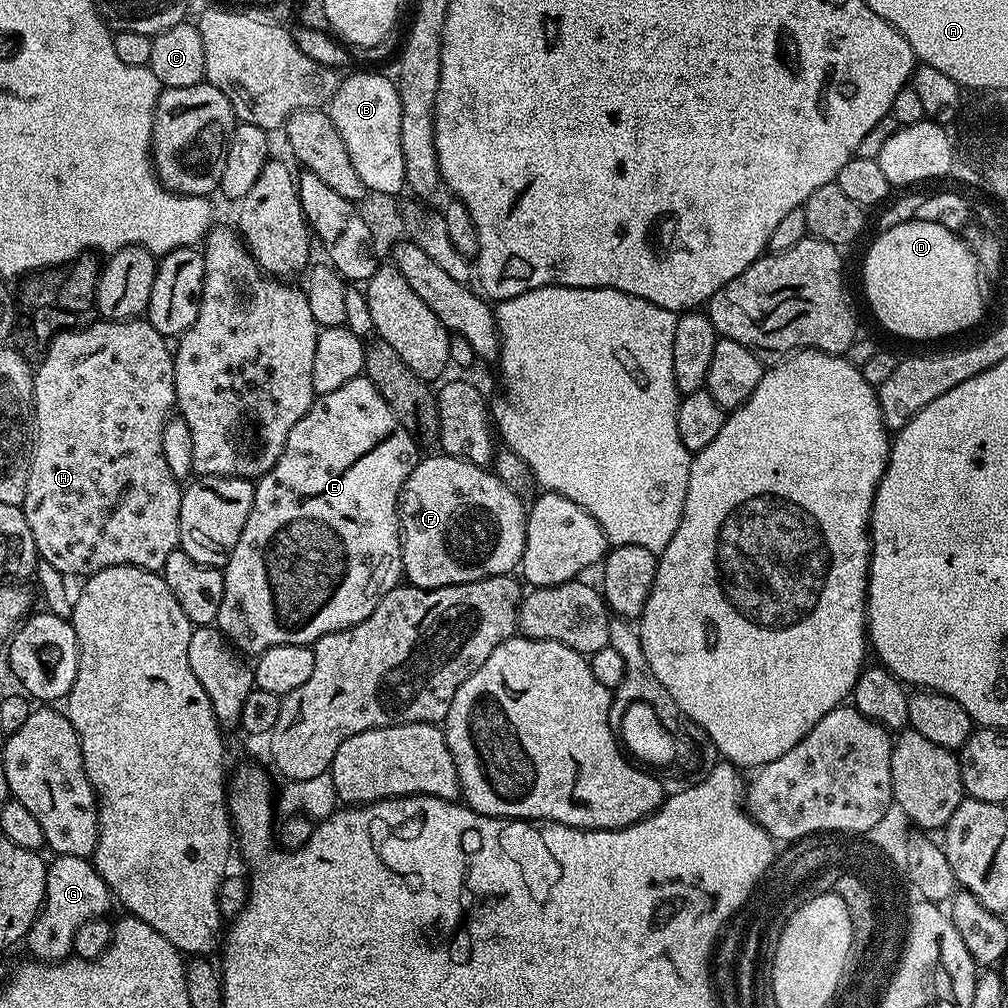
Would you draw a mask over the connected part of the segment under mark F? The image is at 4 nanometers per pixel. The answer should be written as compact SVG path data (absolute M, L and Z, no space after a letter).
M443 454L423 457L406 478L398 507L404 576L411 587L441 588L517 571L526 546L526 504L485 465Z

